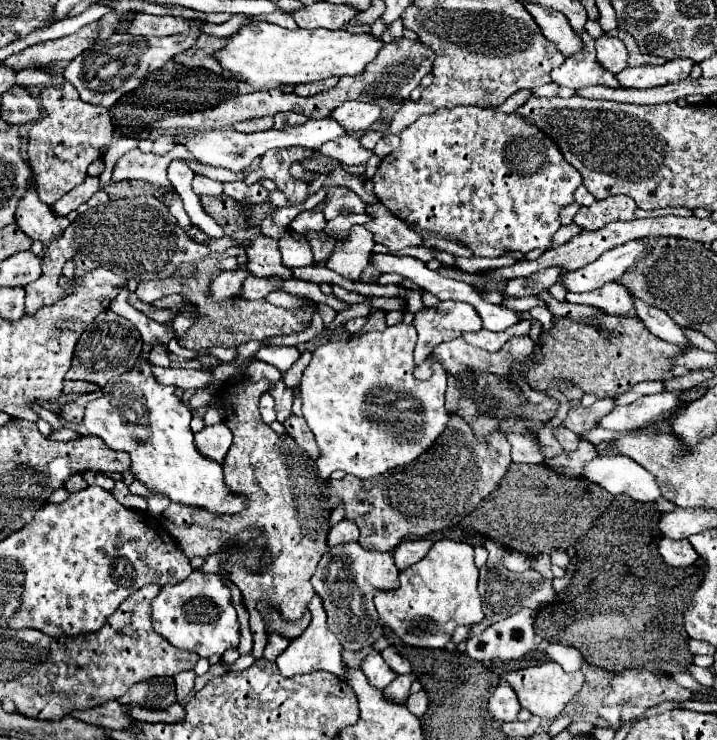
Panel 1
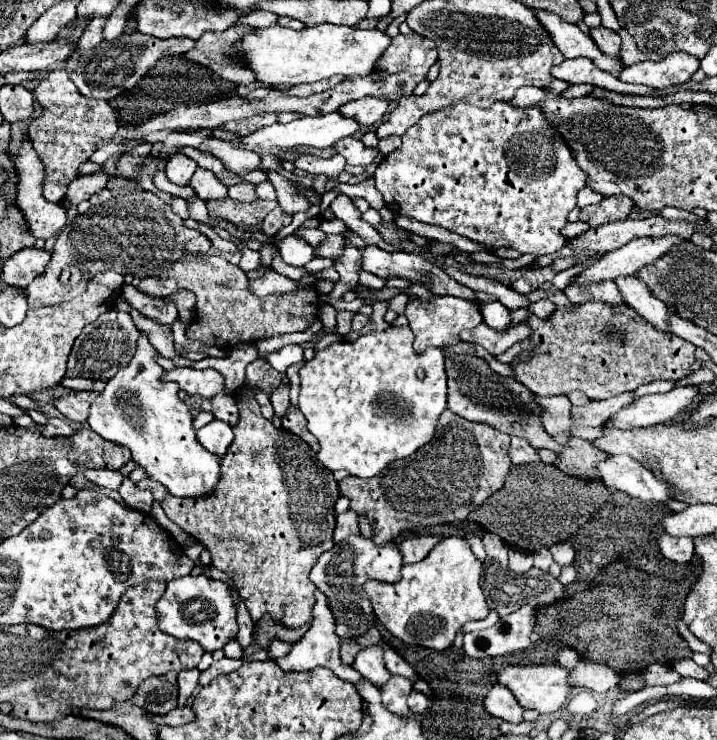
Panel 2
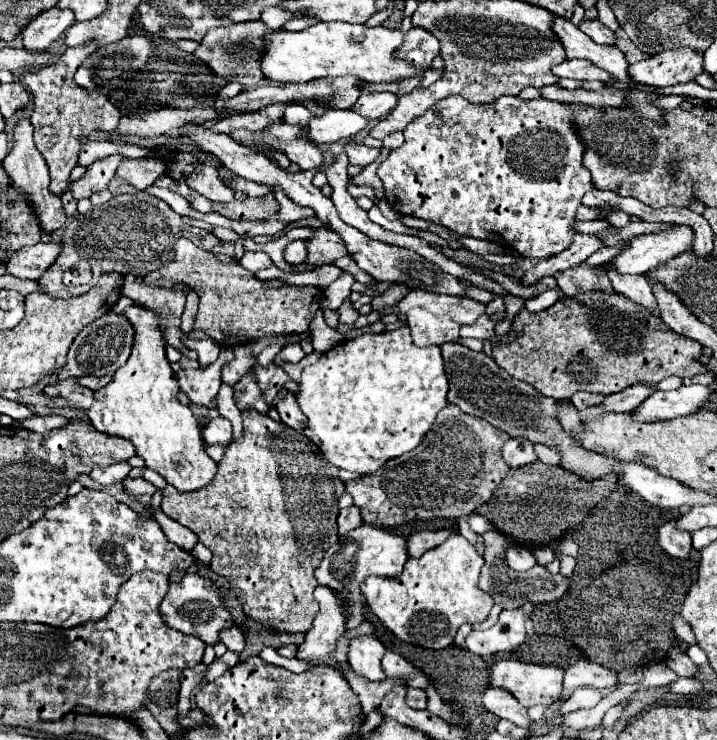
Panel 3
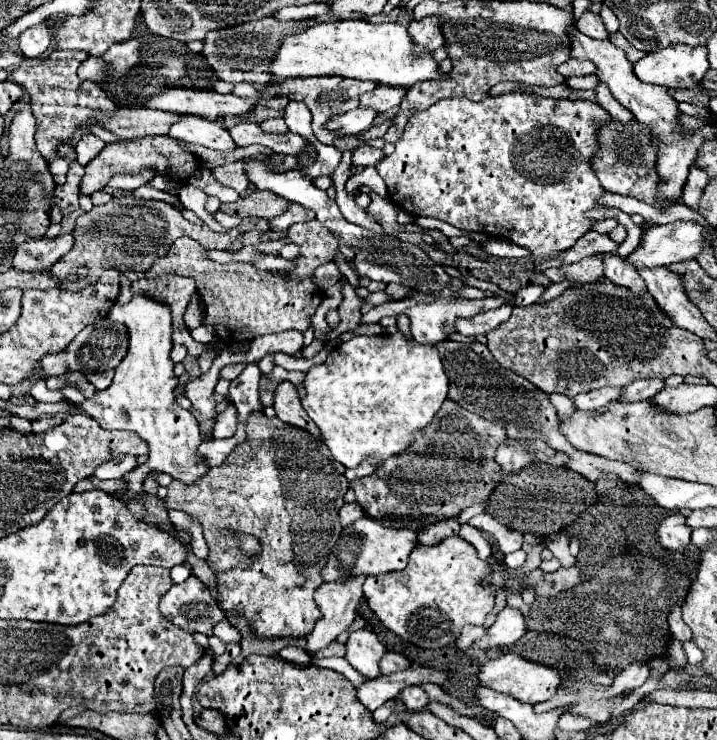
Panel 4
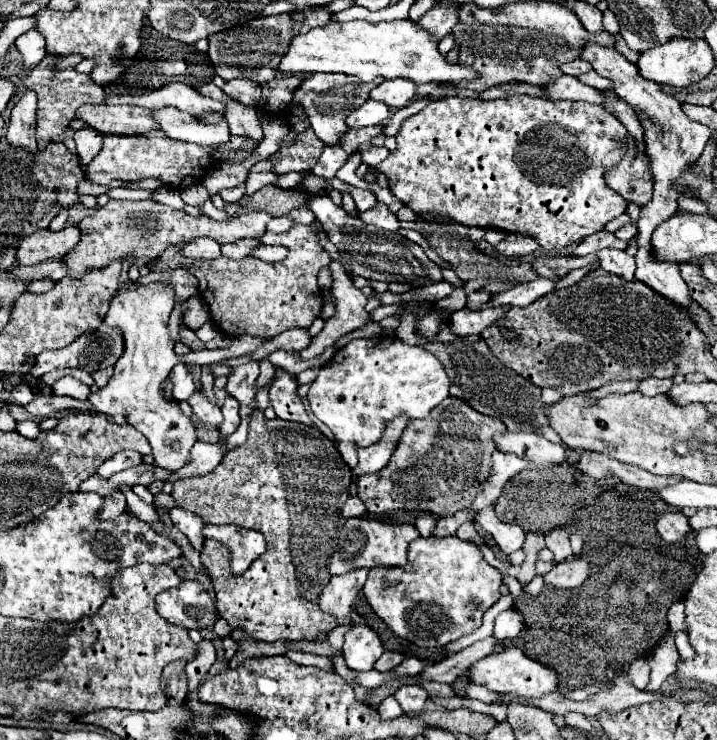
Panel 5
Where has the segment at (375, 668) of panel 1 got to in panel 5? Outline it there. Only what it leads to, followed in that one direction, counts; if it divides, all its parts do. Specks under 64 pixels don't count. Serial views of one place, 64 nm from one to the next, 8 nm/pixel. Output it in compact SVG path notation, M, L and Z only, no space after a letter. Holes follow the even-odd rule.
M366 624L350 626L342 646L342 656L348 668L358 672L372 670L372 664L382 656L382 652L384 652L384 646L378 634L370 626Z

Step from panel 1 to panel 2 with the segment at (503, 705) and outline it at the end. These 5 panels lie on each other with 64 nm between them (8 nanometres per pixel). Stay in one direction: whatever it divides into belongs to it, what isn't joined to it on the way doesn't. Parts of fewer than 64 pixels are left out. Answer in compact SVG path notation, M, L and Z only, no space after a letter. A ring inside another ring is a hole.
M496 684L488 696L484 698L484 708L496 716L496 718L502 718L506 722L514 722L514 724L520 724L524 718L524 708L516 702L516 698L512 696L512 692L508 688L504 688L502 684Z

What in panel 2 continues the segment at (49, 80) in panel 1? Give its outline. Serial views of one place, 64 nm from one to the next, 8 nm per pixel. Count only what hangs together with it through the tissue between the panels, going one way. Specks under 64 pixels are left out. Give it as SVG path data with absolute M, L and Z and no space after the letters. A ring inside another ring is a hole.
M9 72L4 74L4 80L7 84L22 84L25 81L39 80L39 72Z

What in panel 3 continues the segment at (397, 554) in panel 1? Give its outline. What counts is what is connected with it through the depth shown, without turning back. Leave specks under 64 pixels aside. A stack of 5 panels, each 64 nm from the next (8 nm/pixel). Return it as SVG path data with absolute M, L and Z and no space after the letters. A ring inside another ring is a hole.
M442 528L442 530L422 530L410 536L408 540L408 554L410 556L420 556L422 552L436 548L442 544L446 538L458 534L458 528Z

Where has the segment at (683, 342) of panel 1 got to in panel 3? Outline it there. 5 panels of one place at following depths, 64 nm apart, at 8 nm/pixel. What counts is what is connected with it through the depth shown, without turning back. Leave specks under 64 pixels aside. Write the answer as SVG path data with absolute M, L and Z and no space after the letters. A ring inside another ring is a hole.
M610 266L608 278L610 278L616 292L628 296L630 300L636 300L636 304L644 304L652 312L658 312L654 296L652 296L652 288L650 288L650 284L644 276L640 276L640 274L620 274L616 268Z

